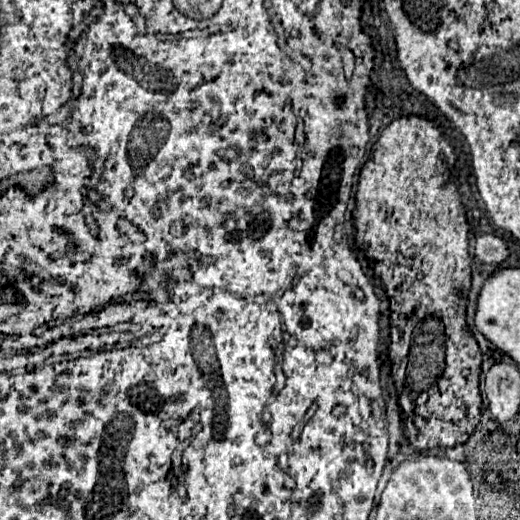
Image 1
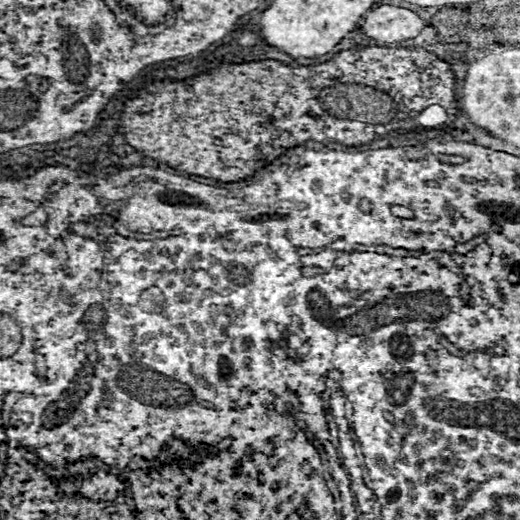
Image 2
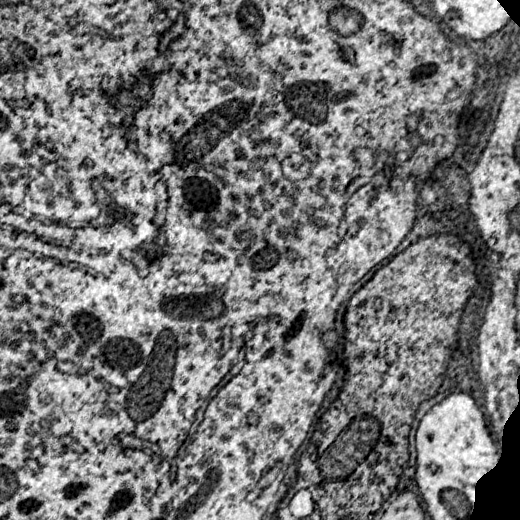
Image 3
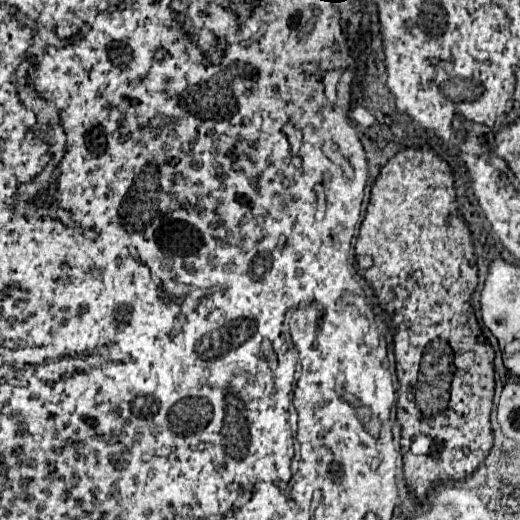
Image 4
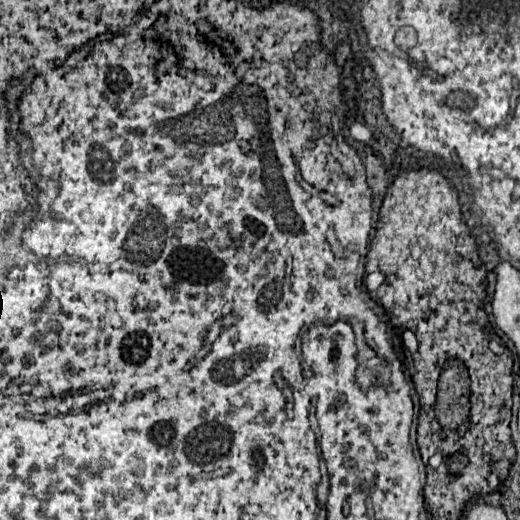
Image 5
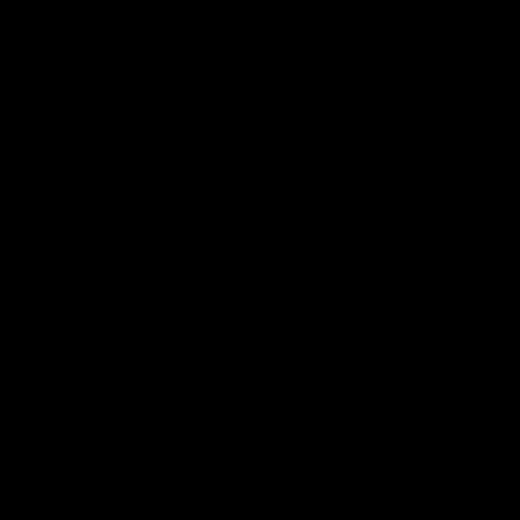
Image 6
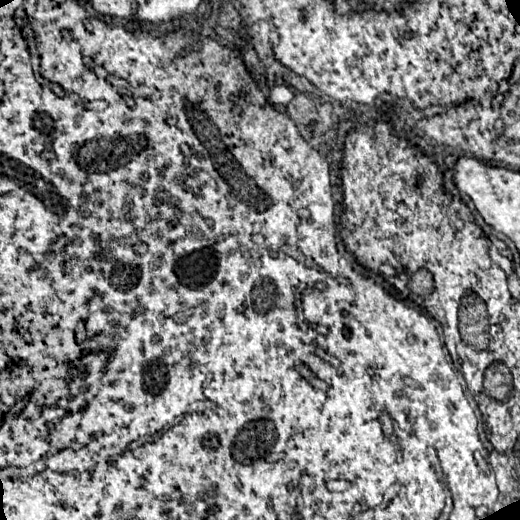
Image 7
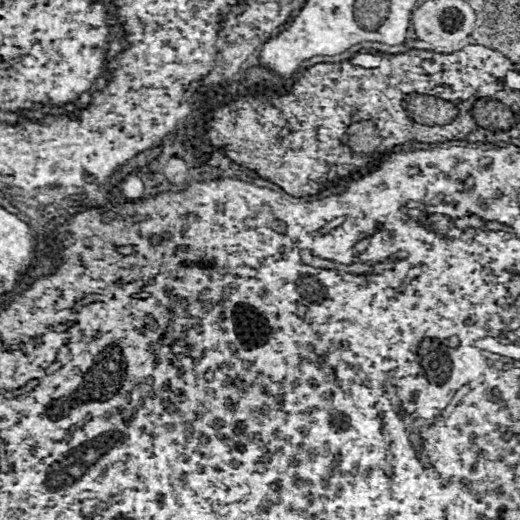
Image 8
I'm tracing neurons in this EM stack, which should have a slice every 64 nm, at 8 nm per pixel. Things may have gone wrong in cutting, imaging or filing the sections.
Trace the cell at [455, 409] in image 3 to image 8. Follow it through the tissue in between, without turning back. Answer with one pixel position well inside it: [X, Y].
[373, 2]

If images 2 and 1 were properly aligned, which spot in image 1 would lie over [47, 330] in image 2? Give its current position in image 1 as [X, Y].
[202, 44]

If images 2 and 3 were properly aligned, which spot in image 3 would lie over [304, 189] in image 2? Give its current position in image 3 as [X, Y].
[310, 354]

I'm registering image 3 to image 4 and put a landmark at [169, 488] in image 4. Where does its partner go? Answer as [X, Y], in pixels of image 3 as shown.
[62, 405]

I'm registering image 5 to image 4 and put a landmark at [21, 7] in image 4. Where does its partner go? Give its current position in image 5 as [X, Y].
[18, 43]

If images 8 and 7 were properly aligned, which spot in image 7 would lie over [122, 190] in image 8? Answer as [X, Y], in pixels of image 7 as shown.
[270, 89]

